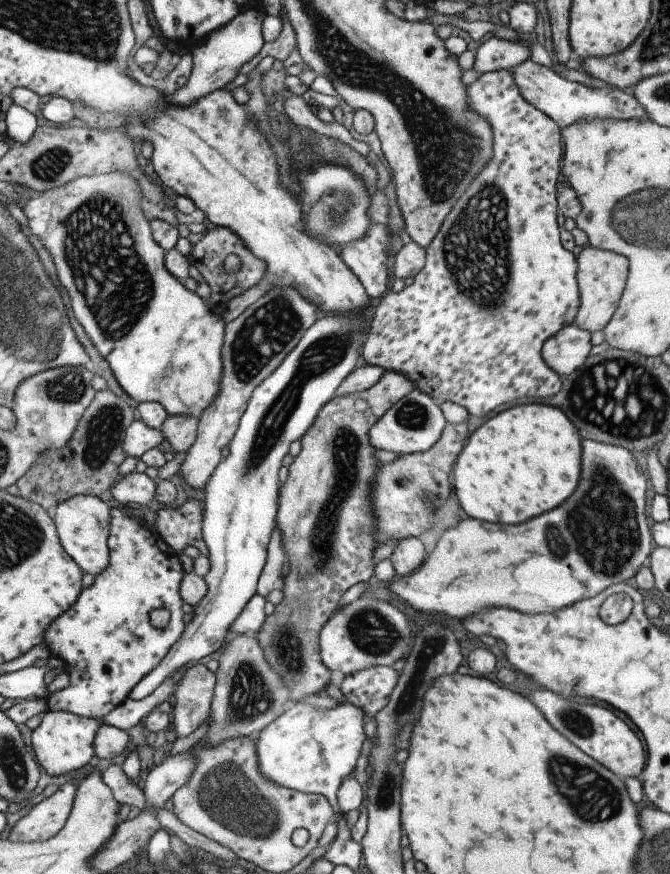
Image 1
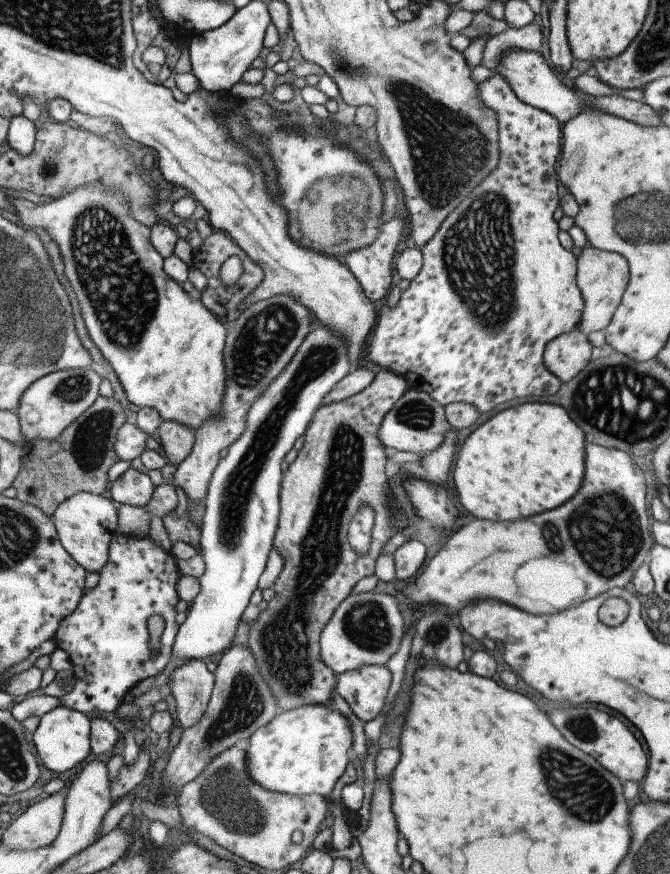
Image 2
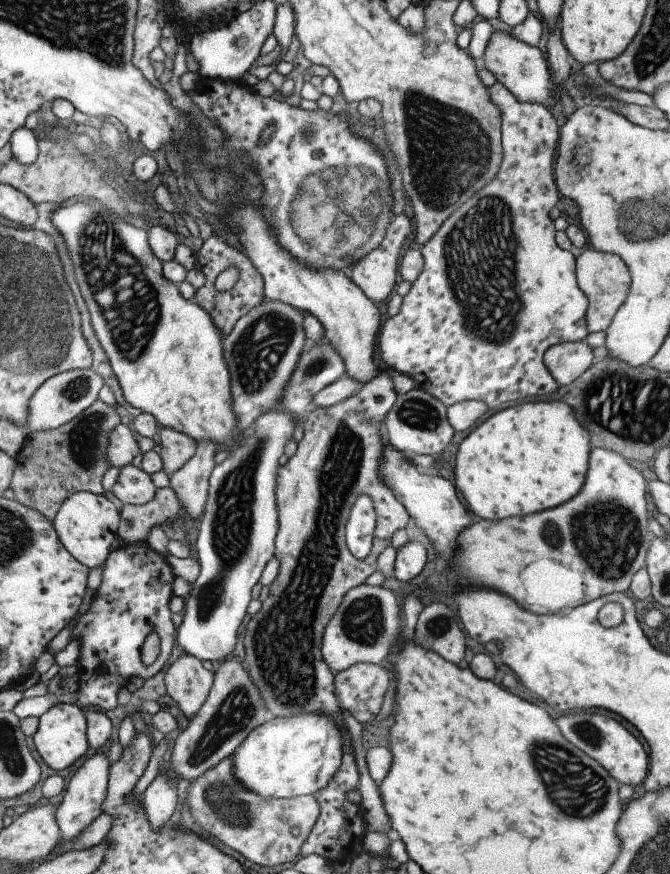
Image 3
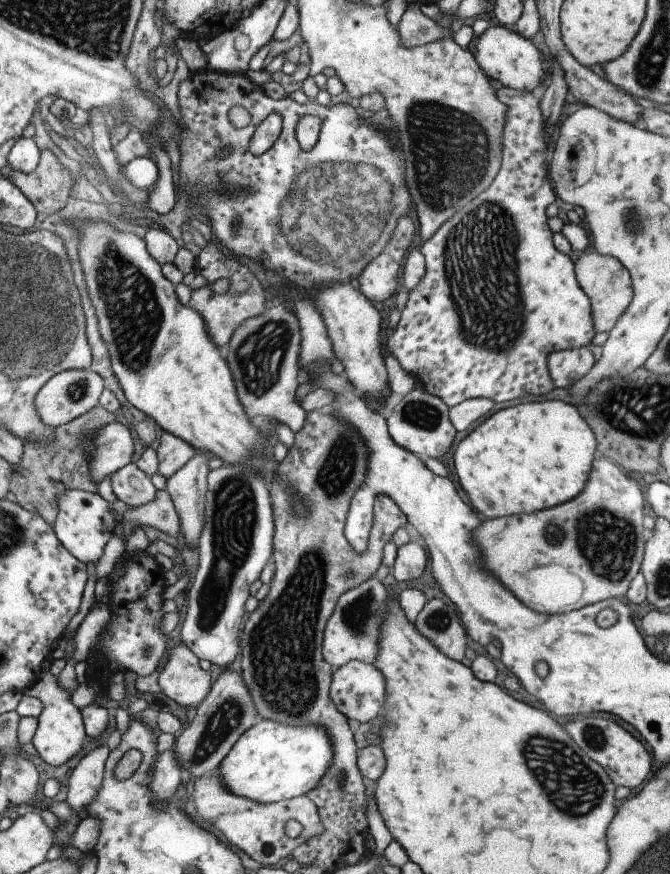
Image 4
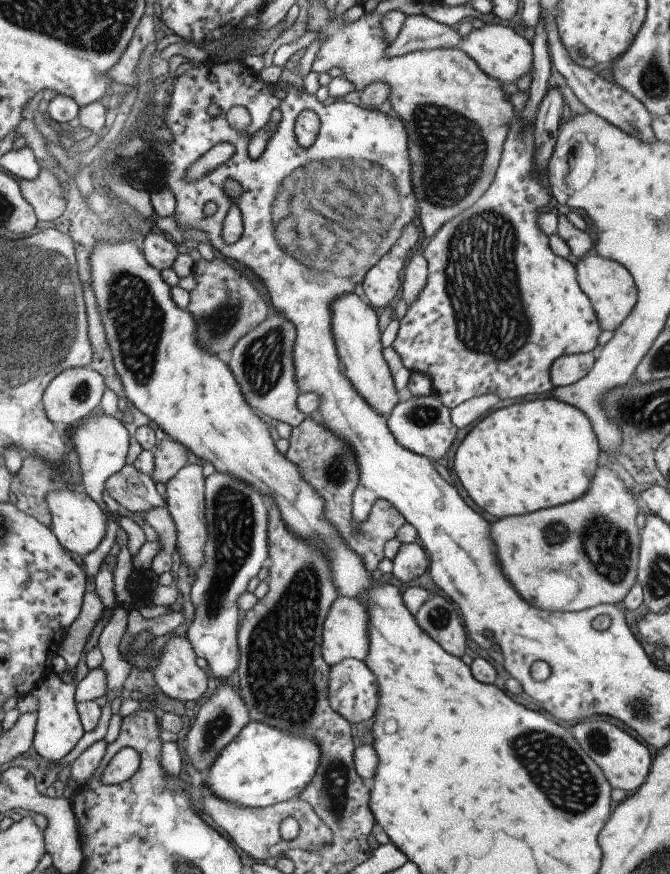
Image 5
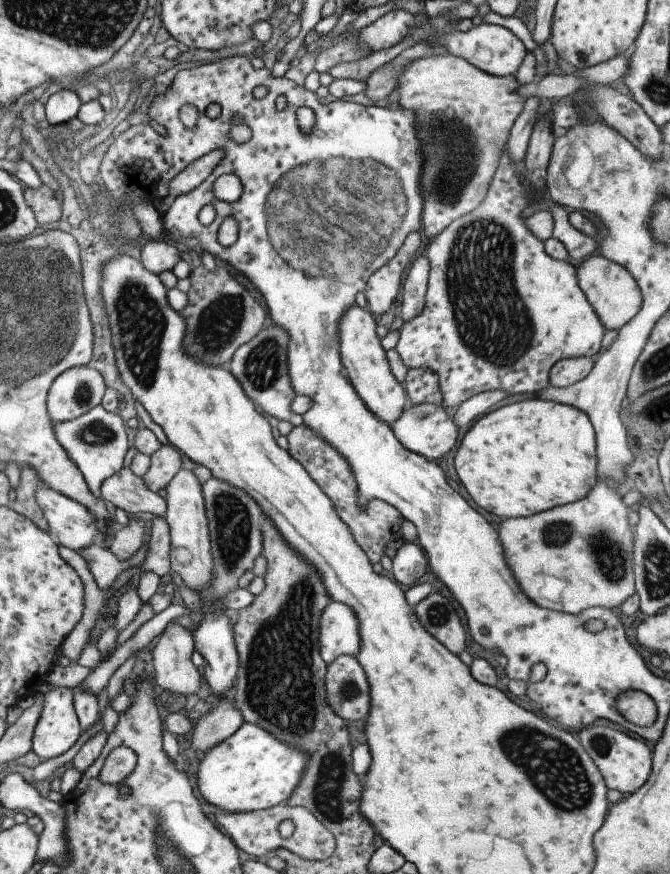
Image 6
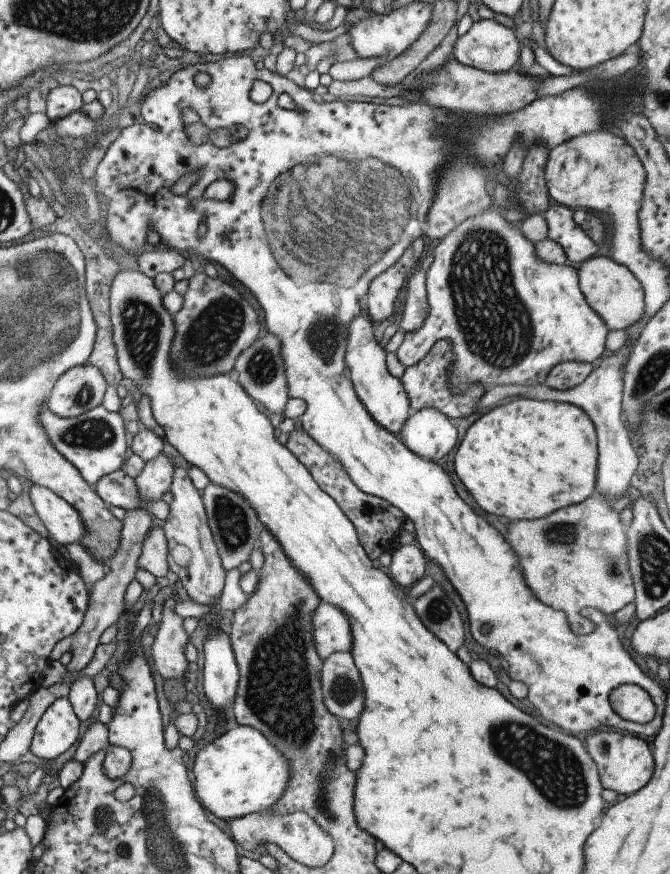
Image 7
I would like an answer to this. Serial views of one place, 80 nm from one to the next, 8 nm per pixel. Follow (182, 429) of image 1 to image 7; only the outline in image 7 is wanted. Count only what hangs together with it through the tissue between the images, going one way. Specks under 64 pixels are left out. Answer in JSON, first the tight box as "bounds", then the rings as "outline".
{"bounds":[133,452,173,503],"outline":[[[162,452],[154,459],[148,460],[133,479],[138,499],[143,503],[158,501],[164,492],[170,490],[173,469],[173,465]]]}

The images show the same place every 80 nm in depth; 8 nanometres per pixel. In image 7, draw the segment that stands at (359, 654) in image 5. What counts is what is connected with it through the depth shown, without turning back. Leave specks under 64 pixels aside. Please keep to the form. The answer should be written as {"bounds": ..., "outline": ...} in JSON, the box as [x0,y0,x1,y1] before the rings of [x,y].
{"bounds":[310,602,350,658],"outline":[[[320,602],[310,616],[312,639],[319,658],[334,652],[350,652],[350,624],[341,609]]]}

